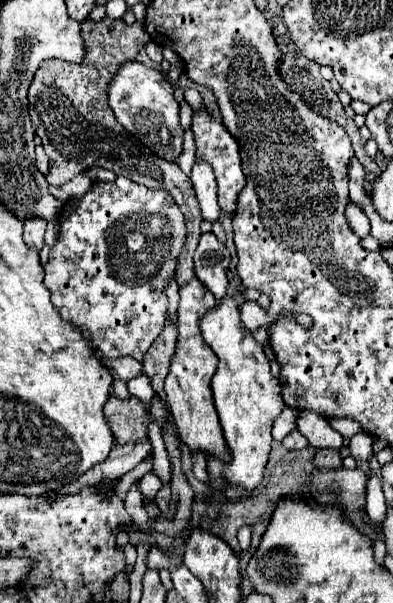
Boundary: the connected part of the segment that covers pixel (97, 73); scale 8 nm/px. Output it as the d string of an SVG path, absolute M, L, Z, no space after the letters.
M108 17L102 19L100 23L84 21L82 37L86 47L86 55L82 63L48 59L40 65L28 89L28 101L30 101L28 113L34 131L42 139L42 147L50 157L50 175L46 179L50 185L62 187L84 169L102 167L114 171L116 175L128 177L140 185L170 191L170 195L180 205L186 217L186 229L188 229L186 243L178 257L178 267L176 267L176 283L178 287L182 287L194 277L192 255L196 251L202 233L200 231L202 215L200 215L200 207L192 183L176 163L156 157L150 149L146 157L146 147L116 121L112 109L108 107L108 95L106 95L108 83L116 73L116 67L124 61L134 59L136 53L142 49L142 45L150 41L150 37L142 21L136 21L134 25L126 25L122 19L108 19Z

